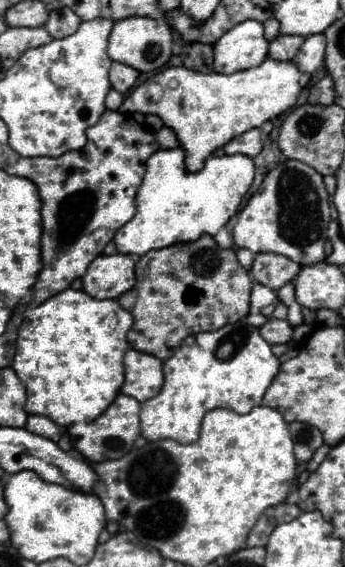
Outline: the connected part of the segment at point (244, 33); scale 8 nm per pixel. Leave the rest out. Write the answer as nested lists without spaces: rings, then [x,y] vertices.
[[[243,21],[215,43],[215,71],[235,73],[257,67],[267,57],[267,39],[259,21]]]

